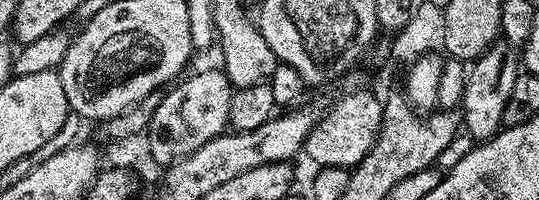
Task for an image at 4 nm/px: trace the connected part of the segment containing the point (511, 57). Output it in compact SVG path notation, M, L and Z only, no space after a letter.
M505 41L493 43L479 59L469 64L464 97L460 104L460 119L464 124L465 134L472 140L485 141L503 130L504 105L508 105L508 97L512 97L512 89L516 86L518 74L520 74L519 52Z

